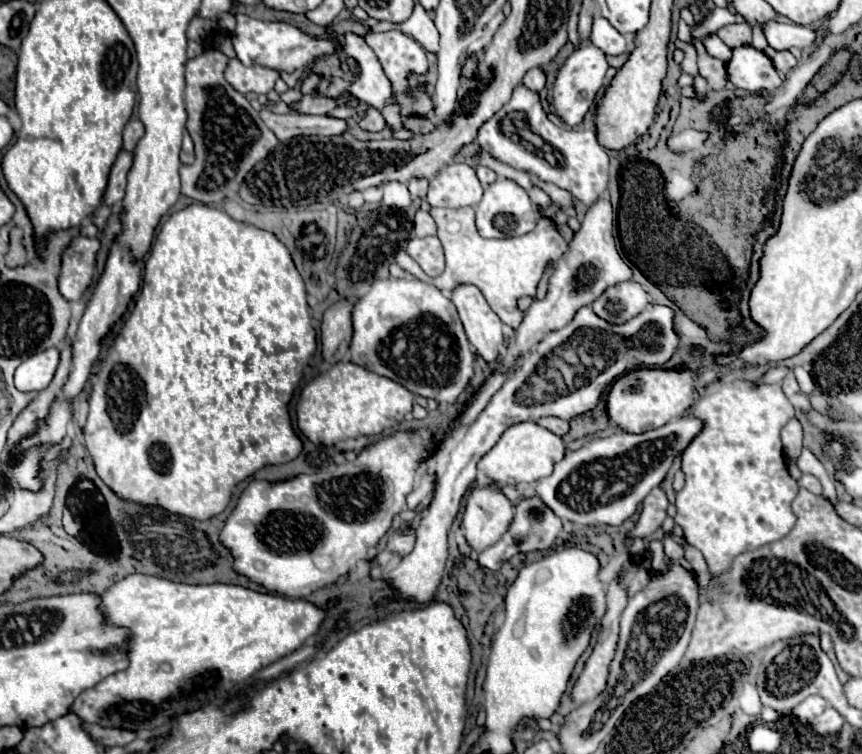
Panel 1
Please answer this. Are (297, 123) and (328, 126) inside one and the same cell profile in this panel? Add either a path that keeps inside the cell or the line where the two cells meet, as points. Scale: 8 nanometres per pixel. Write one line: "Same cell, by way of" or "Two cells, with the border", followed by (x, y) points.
Same cell, by way of (313, 122)

